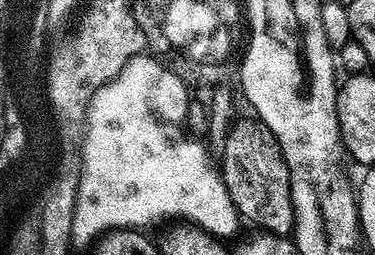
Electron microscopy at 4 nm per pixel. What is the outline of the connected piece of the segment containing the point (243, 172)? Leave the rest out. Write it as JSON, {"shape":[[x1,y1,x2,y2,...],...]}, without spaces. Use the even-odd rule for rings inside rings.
{"shape":[[245,116,240,120,242,122,234,121,229,128,229,134,225,137,225,148,223,153,220,155,221,164,219,163,219,173,221,175,222,180,225,181,225,187,227,188,227,192,231,196,231,200,237,206,238,215,242,219,245,218,249,222,254,222,254,227,260,228,262,231,271,233,271,234,283,234,286,236,292,235,293,233,293,201,291,200,291,180,289,179,289,169,287,168,287,164,283,160,283,156,281,155,281,146,277,143,277,138,272,134,266,127,261,123,261,121,254,121,252,117]]}

